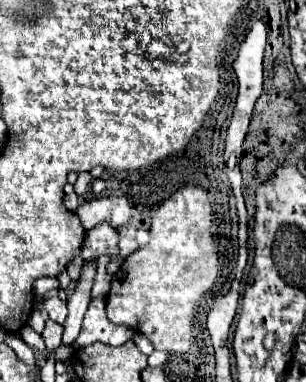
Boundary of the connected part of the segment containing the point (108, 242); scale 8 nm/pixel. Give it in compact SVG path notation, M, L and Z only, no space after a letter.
M96 225L86 233L82 257L84 263L92 261L98 255L118 255L118 229L112 229L112 225Z

